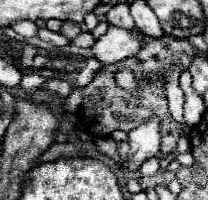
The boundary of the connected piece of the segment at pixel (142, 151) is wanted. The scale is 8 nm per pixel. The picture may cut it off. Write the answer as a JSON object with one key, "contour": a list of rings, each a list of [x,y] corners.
{"contour":[[[150,119],[136,127],[134,131],[128,133],[128,143],[130,143],[130,153],[126,161],[128,171],[140,169],[140,165],[154,157],[160,151],[160,123],[158,119]]]}

